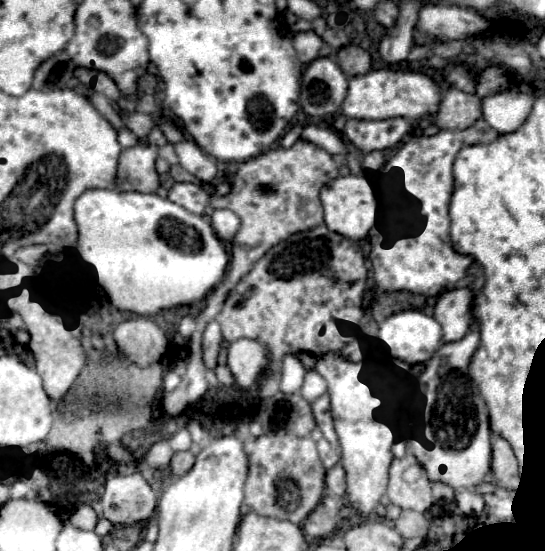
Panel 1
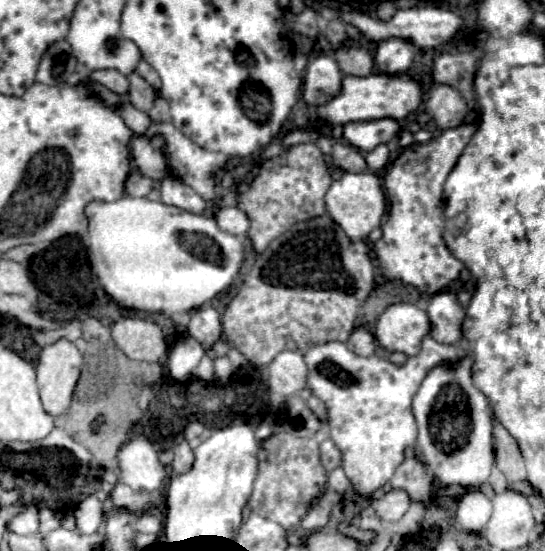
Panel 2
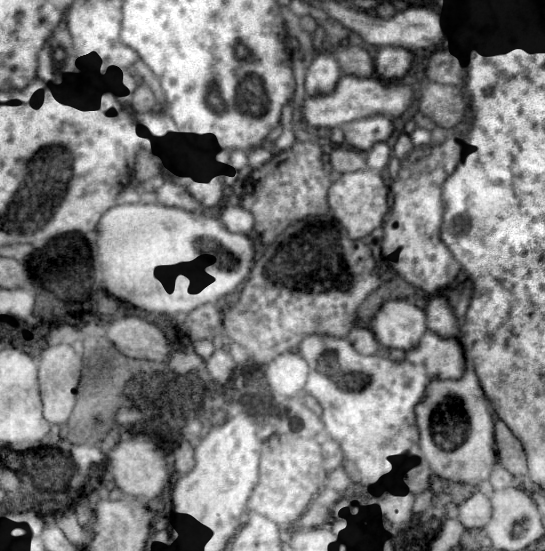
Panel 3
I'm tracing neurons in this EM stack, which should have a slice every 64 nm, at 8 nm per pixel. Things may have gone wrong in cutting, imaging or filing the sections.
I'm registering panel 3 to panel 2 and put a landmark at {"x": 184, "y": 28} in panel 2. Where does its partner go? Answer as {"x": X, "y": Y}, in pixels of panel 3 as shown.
{"x": 184, "y": 28}

